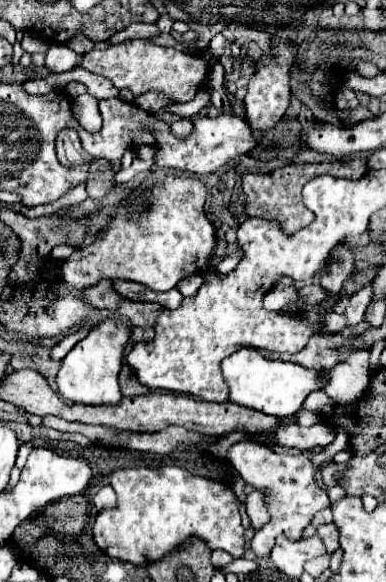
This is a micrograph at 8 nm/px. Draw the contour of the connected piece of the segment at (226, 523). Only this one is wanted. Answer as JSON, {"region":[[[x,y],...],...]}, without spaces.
{"region":[[[166,465],[158,469],[150,467],[116,469],[110,477],[110,485],[118,495],[118,509],[102,511],[94,523],[94,541],[108,557],[128,561],[134,565],[150,565],[172,553],[176,547],[184,547],[190,539],[202,539],[212,551],[222,549],[230,553],[234,559],[244,557],[246,539],[240,521],[240,509],[236,495],[226,485],[212,479],[196,477],[176,465]]]}

